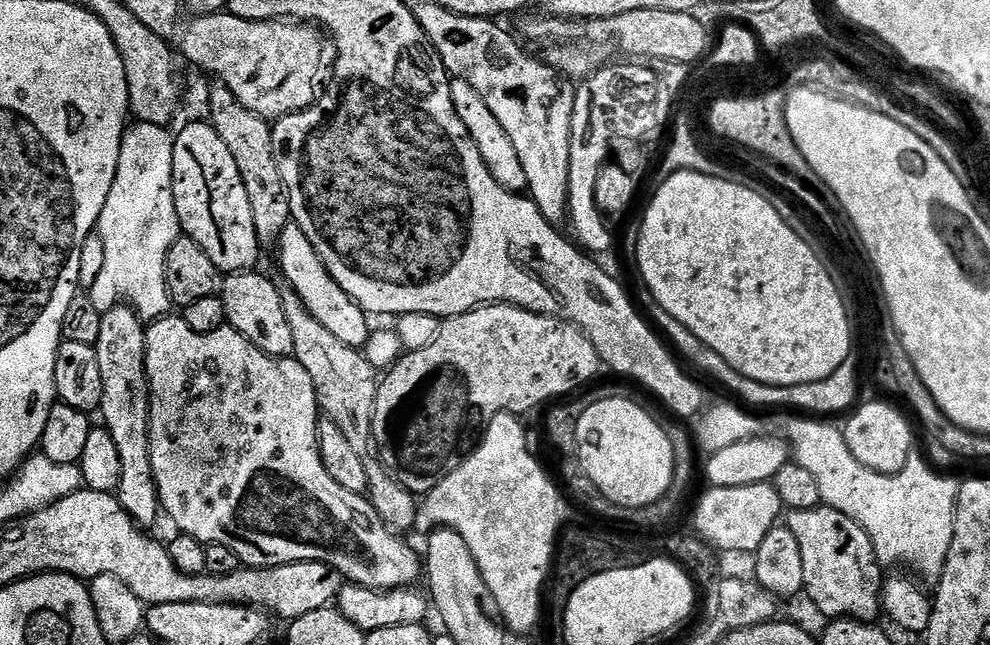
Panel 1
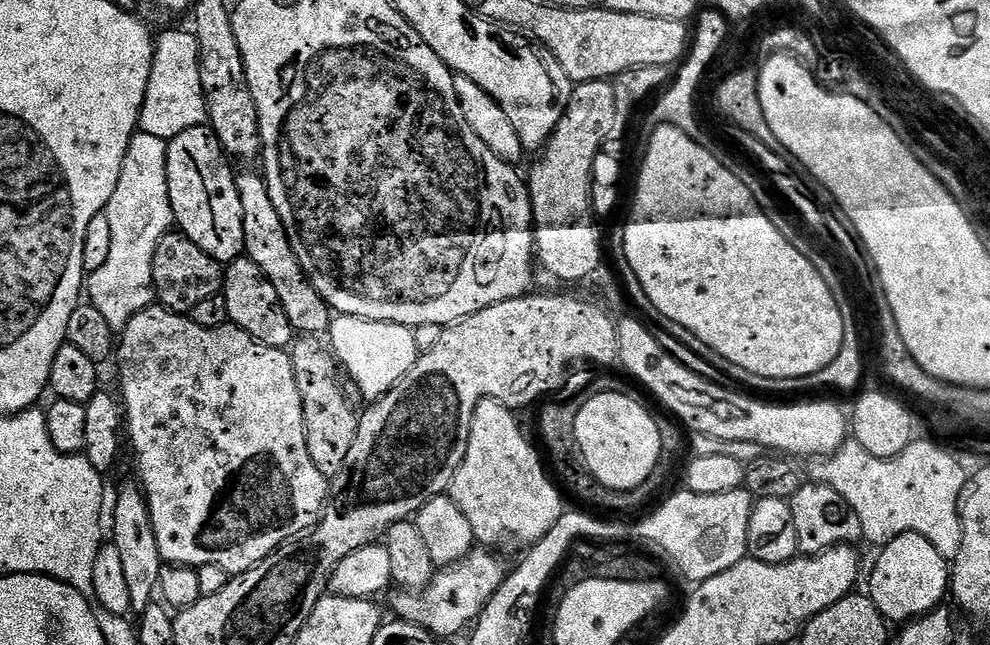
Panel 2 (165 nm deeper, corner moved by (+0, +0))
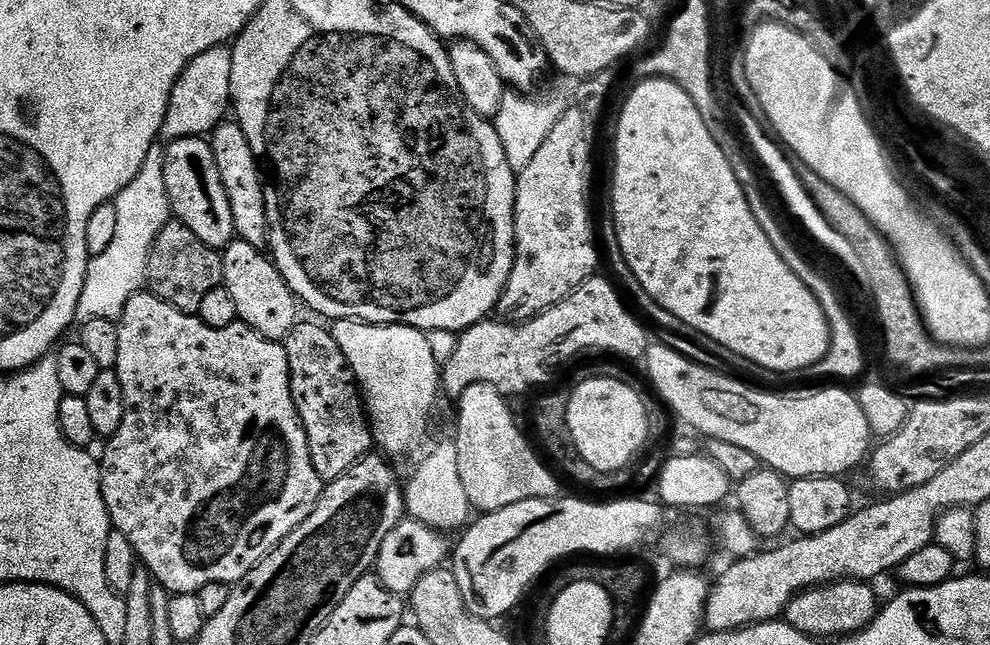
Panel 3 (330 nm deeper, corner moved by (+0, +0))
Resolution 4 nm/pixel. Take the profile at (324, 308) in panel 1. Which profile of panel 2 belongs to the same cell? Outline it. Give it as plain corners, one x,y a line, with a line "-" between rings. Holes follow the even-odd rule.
241,171
237,175
236,185
238,194
242,198
244,250
247,259
255,262
262,270
262,274
266,274
274,290
278,290
278,298
286,310
286,318
290,322
293,333
327,333
334,319
333,313
322,298
322,294
314,290
290,246
288,235
282,226
282,218
278,218
278,210
274,210
274,202
268,197
268,181
259,171
244,173

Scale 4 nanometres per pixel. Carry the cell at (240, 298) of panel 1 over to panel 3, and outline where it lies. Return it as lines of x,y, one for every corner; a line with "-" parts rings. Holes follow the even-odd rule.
239,238
222,252
224,258
224,283
222,287
234,298
237,317
268,340
283,342
297,327
298,301
290,286
282,278
275,263
261,249

